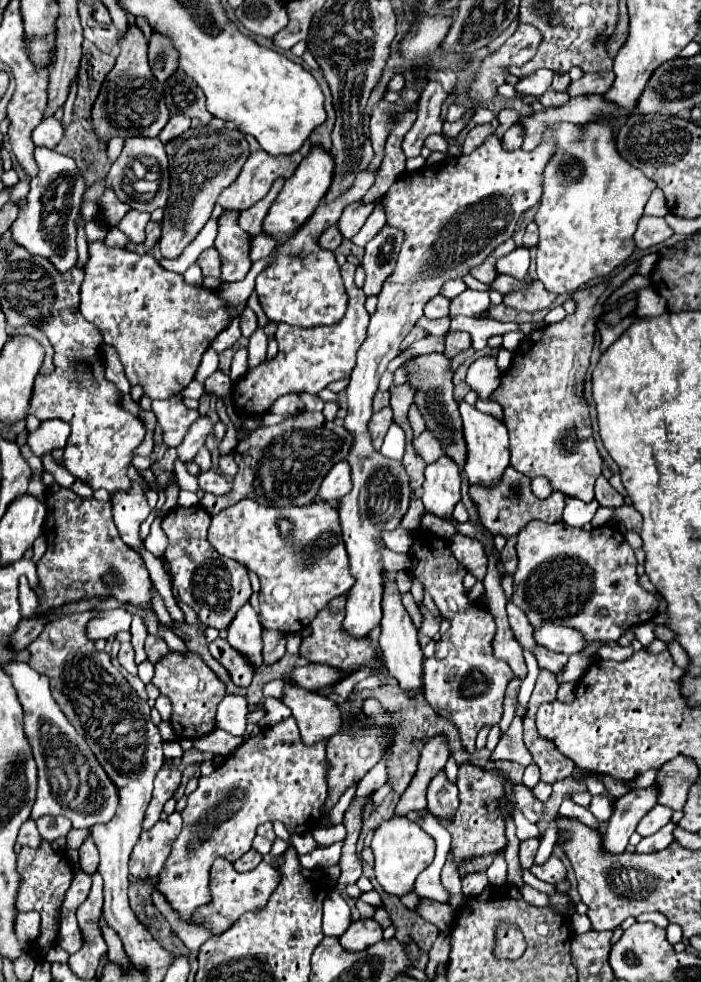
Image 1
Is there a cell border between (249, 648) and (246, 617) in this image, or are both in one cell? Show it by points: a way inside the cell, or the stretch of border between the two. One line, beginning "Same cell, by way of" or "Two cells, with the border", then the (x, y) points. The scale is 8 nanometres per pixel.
Same cell, by way of (247, 630)

